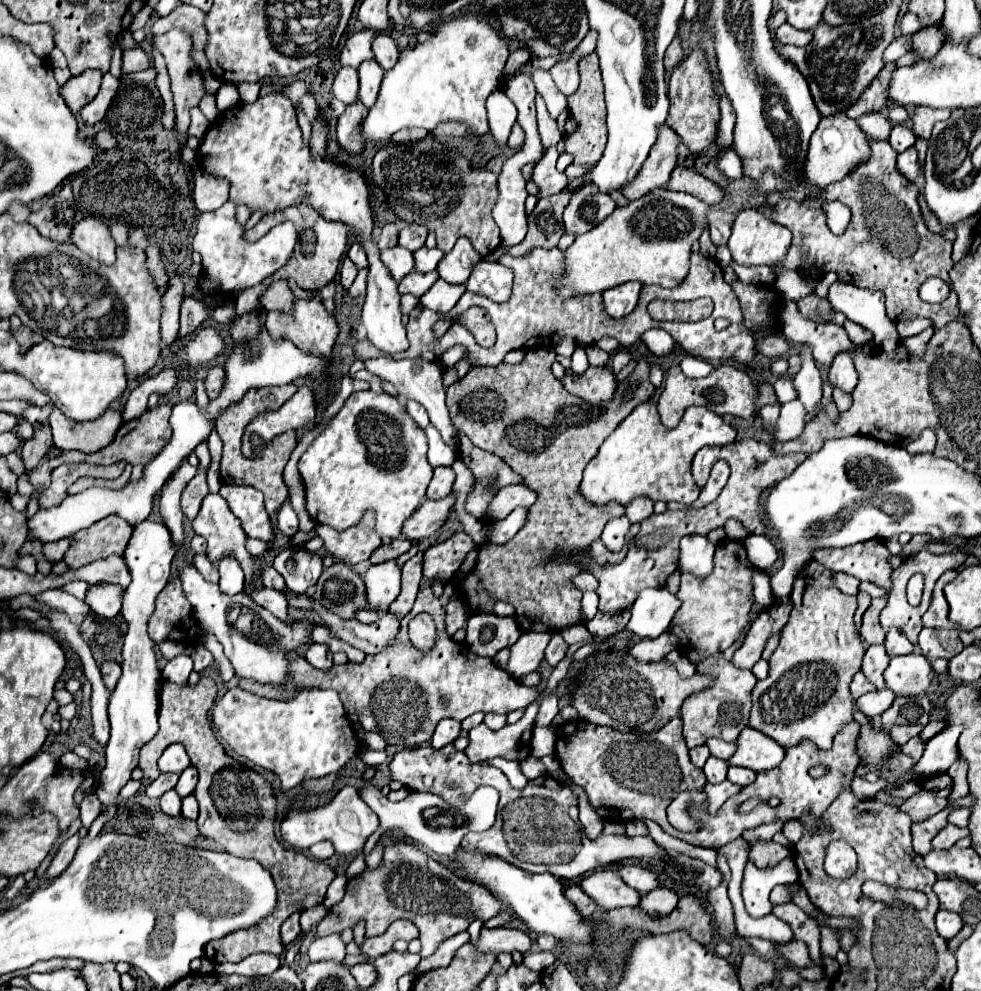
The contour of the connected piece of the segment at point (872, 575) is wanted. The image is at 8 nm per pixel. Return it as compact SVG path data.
M867 540L847 548L823 548L813 552L813 560L835 572L847 572L859 580L871 580L873 584L891 592L891 552L883 540Z

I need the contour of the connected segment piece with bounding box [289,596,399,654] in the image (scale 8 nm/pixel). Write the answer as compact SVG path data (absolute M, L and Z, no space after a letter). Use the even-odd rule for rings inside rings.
M295 596L289 602L297 608L315 610L325 626L329 626L341 640L353 648L363 650L365 654L377 654L389 648L389 644L393 644L399 634L399 618L395 614L385 614L373 624L361 624L357 620L343 620L335 614L329 614L325 608L321 608L321 604L309 600L307 596Z

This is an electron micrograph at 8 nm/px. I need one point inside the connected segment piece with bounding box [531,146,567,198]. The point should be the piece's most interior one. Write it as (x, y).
(550, 181)

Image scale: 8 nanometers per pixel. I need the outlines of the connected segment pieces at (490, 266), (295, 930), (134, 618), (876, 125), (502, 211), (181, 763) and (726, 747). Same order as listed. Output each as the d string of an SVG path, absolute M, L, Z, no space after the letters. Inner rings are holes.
M497 262L477 264L467 280L467 290L493 302L505 302L511 296L513 272Z
M295 912L295 914L291 914L291 916L283 922L283 926L281 926L281 940L283 940L283 944L293 942L293 940L301 934L299 916L301 916L301 912Z
M143 520L135 526L133 536L125 550L125 564L131 572L133 582L125 588L121 616L127 622L127 632L123 638L123 674L111 692L109 698L109 722L111 722L111 738L107 742L107 764L99 772L99 786L95 794L101 800L101 806L109 806L117 802L117 794L121 786L131 778L131 770L137 766L141 746L149 742L157 734L157 710L159 710L159 686L161 686L161 670L157 668L153 640L147 634L147 620L155 608L157 594L165 588L173 562L173 542L169 540L169 530L151 520Z
M873 112L873 114L865 114L861 118L857 118L857 124L867 132L869 138L873 140L887 140L889 132L893 128L893 124L889 122L889 118L885 114Z
M531 100L533 106L531 108L531 132L523 144L523 150L519 150L515 156L511 156L507 160L507 164L503 164L503 172L499 176L499 200L493 208L493 220L497 222L499 230L501 230L501 240L503 246L515 246L519 242L523 242L525 234L527 234L527 216L525 216L525 198L527 198L527 190L525 190L525 180L521 174L521 168L529 162L537 162L543 154L543 144L541 144L541 136L537 130L537 114L535 114L535 100Z
M171 744L163 756L159 758L159 770L161 772L177 772L181 774L187 766L191 766L191 760L181 744Z
M709 738L707 740L707 748L711 750L711 754L715 758L723 758L723 760L729 760L733 756L733 752L737 750L735 744L725 742L725 740L719 740L719 738Z

